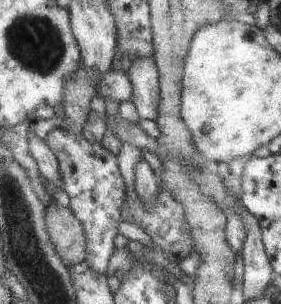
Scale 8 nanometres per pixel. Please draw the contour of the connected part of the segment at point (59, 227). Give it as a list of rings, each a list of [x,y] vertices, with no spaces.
[[[58,203],[48,206],[48,226],[57,249],[71,269],[88,259],[88,233],[84,221],[72,207]]]

